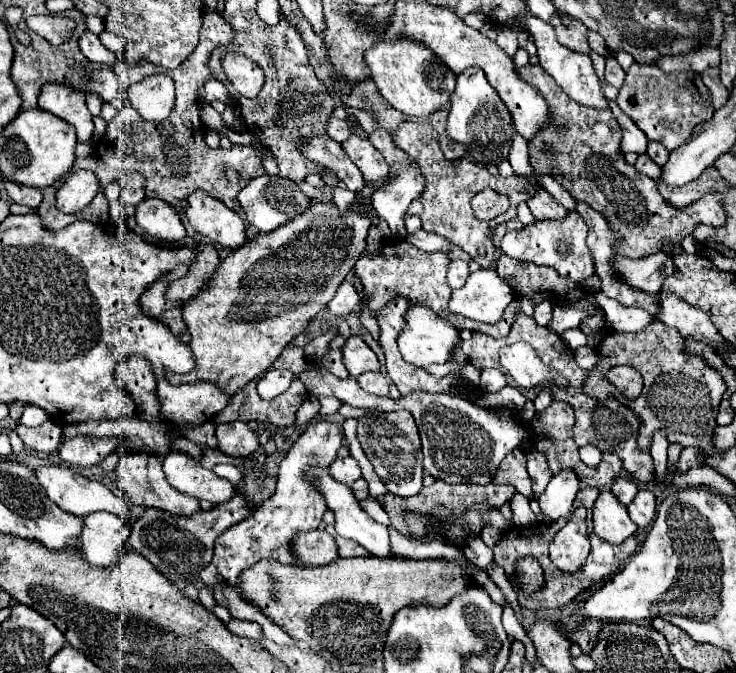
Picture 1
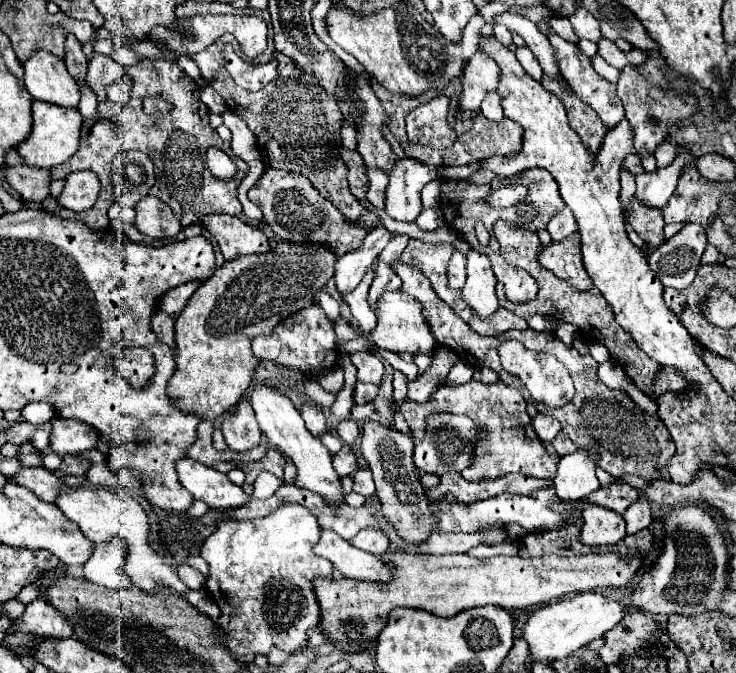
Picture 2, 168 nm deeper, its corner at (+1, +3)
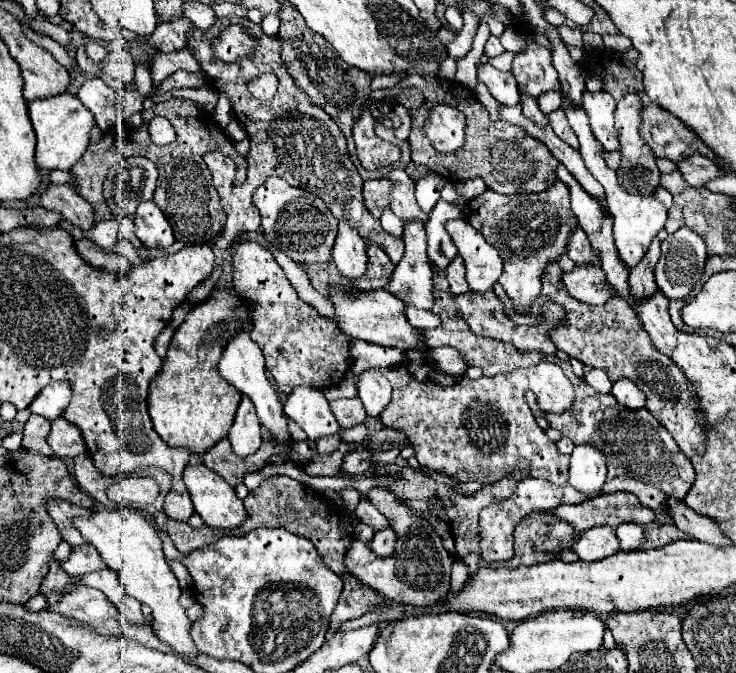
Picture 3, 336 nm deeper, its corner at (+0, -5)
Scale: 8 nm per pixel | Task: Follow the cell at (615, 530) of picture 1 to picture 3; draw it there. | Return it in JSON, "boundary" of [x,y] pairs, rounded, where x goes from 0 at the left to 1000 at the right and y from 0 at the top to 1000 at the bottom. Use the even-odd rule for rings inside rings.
{"boundary":[[[810,782],[804,788],[793,788],[785,793],[785,802],[777,808],[777,817],[799,835],[832,826],[842,817],[842,802],[837,796],[837,785],[832,782]]]}

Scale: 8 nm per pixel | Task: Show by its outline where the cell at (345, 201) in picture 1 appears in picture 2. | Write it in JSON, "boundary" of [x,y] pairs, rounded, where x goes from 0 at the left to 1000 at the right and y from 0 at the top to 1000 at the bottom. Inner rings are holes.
{"boundary":[[[561,235],[539,238],[529,259],[523,315],[537,327],[564,330],[575,312],[572,282],[591,264],[596,264],[591,247],[580,247]]]}

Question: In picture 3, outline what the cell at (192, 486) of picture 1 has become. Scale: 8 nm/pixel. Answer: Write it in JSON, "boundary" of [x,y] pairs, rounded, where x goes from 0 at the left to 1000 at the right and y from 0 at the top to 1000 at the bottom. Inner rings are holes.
{"boundary":[[[277,689],[255,692],[250,698],[250,716],[264,758],[274,767],[277,779],[293,785],[321,785],[332,776],[334,758],[329,743],[293,701],[283,698]]]}

